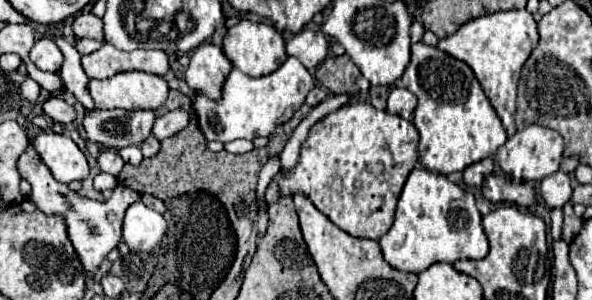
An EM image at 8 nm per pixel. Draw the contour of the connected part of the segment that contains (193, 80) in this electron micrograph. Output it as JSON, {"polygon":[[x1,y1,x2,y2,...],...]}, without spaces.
{"polygon":[[208,42,194,50,190,66,186,70,186,82,192,90,200,90,210,98,220,98,222,82,232,70,232,62,226,58,220,46]]}

